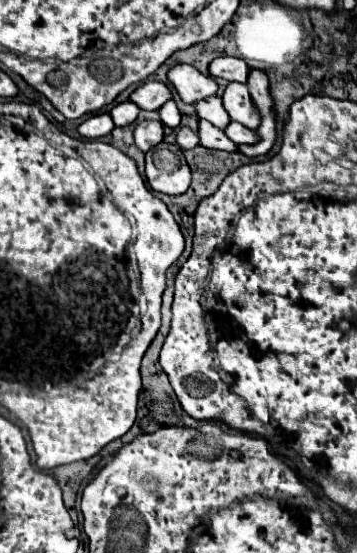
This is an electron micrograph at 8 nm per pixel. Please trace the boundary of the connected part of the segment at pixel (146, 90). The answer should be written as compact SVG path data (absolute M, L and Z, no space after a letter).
M148 81L130 95L130 101L144 111L158 111L168 99L172 99L172 95L168 87L160 81Z

